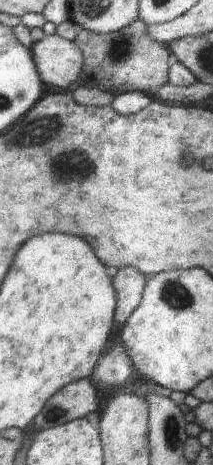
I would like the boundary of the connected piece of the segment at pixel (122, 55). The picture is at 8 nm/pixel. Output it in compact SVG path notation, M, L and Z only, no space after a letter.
M137 18L122 30L108 34L88 32L83 29L74 39L84 57L82 74L73 88L93 86L103 90L127 85L131 89L148 92L168 83L170 50L158 44L147 31L144 21Z

